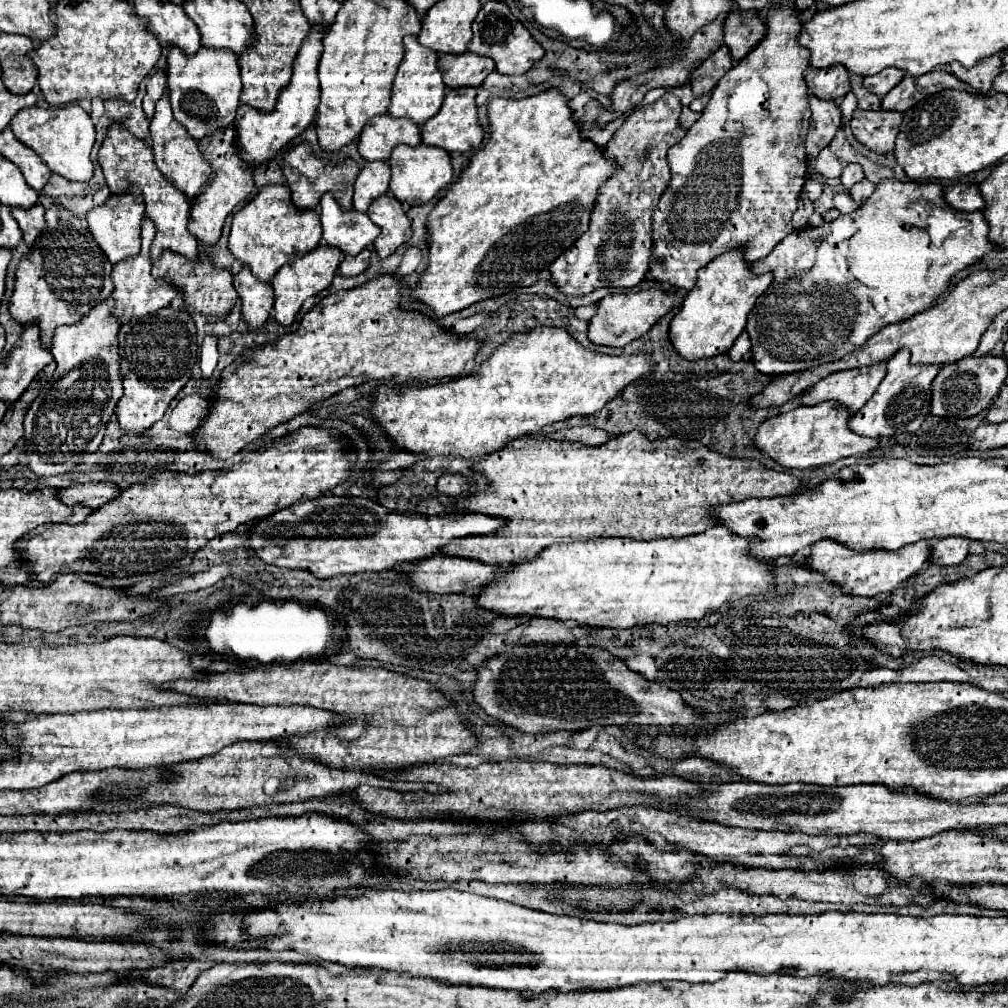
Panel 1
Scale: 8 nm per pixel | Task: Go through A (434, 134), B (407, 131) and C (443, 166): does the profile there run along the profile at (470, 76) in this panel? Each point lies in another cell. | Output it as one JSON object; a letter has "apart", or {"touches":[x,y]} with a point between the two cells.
{"A":{"touches":[462,87]},"B":"apart","C":"apart"}

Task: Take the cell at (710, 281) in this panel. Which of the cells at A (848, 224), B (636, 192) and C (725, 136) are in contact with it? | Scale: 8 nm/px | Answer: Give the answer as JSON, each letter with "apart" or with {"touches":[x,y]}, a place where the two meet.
{"A":{"touches":[761,293]},"B":"apart","C":{"touches":[716,257]}}

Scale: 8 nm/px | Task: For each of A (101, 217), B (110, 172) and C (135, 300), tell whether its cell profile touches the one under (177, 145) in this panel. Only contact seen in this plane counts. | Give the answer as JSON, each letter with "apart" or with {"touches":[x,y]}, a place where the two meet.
{"A":"apart","B":{"touches":[164,174]},"C":"apart"}

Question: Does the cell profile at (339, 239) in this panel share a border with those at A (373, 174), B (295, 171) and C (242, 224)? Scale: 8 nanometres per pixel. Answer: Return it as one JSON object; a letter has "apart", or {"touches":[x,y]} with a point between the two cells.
{"A":{"touches":[360,211]},"B":{"touches":[335,200]},"C":{"touches":[320,225]}}

